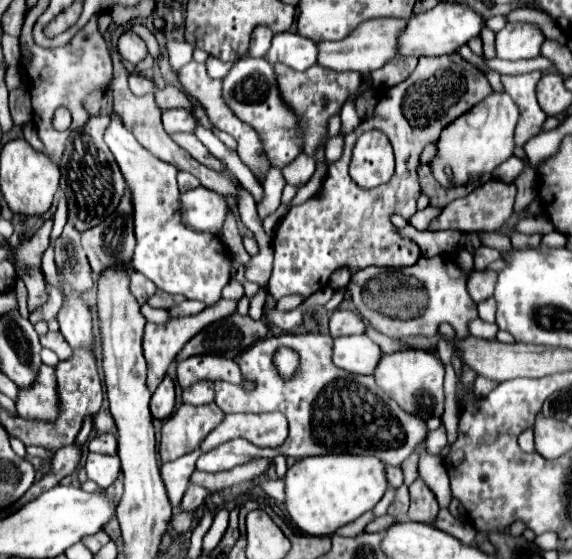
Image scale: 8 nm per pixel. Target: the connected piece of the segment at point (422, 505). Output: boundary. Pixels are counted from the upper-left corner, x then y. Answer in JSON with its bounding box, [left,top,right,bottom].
[408,478,438,524]

